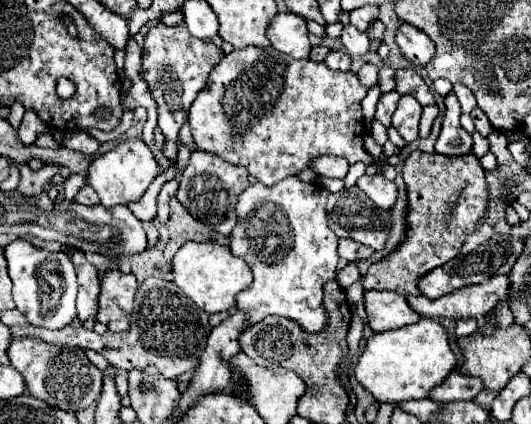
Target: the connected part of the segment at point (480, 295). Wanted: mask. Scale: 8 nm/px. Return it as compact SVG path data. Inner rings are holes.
M492 277L478 285L468 285L452 291L440 299L428 299L424 295L406 295L408 305L420 317L446 317L446 319L482 319L492 311L498 301L508 295L508 277Z

